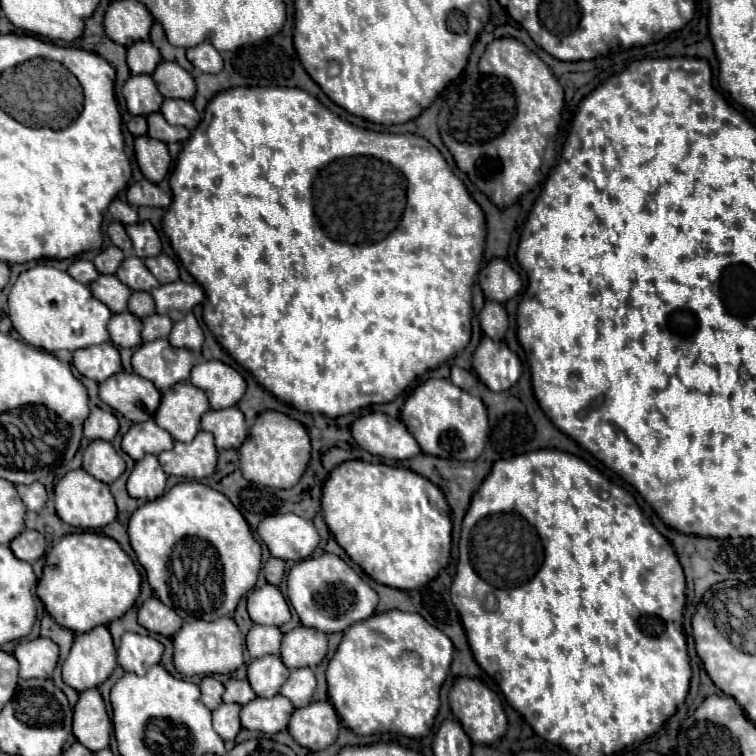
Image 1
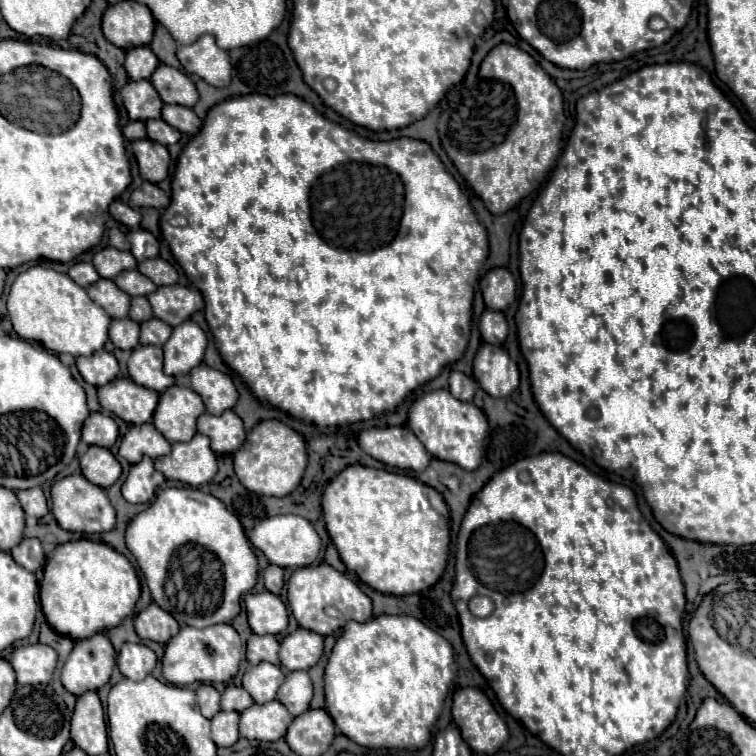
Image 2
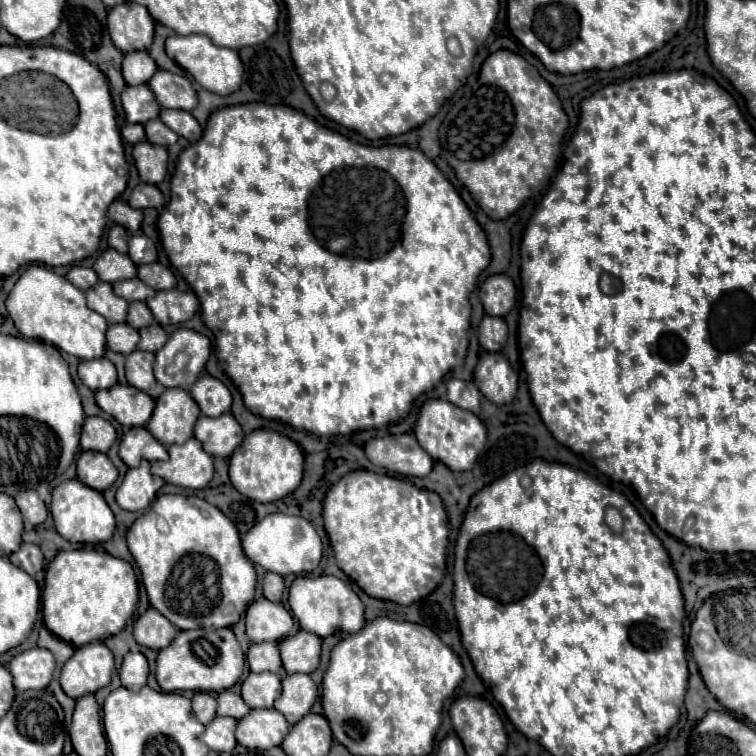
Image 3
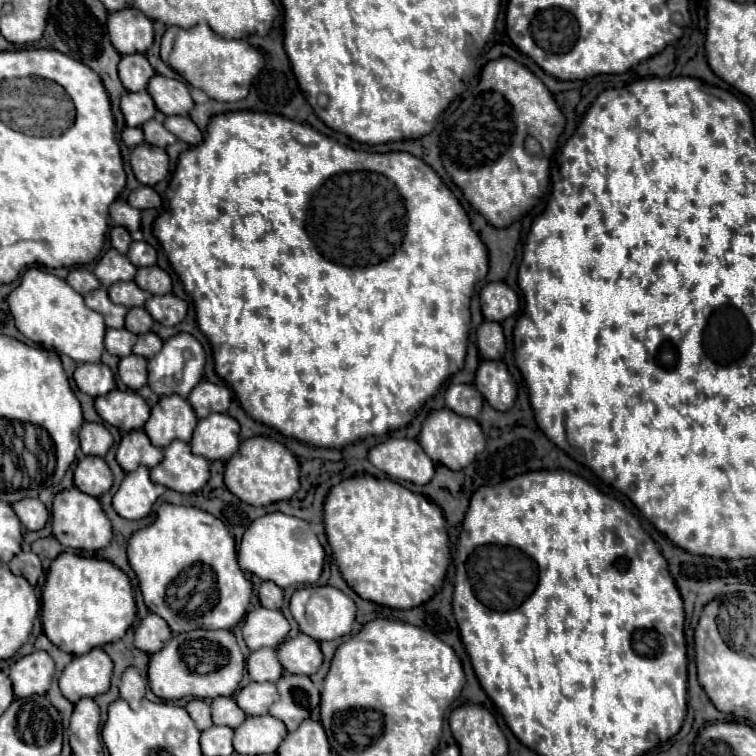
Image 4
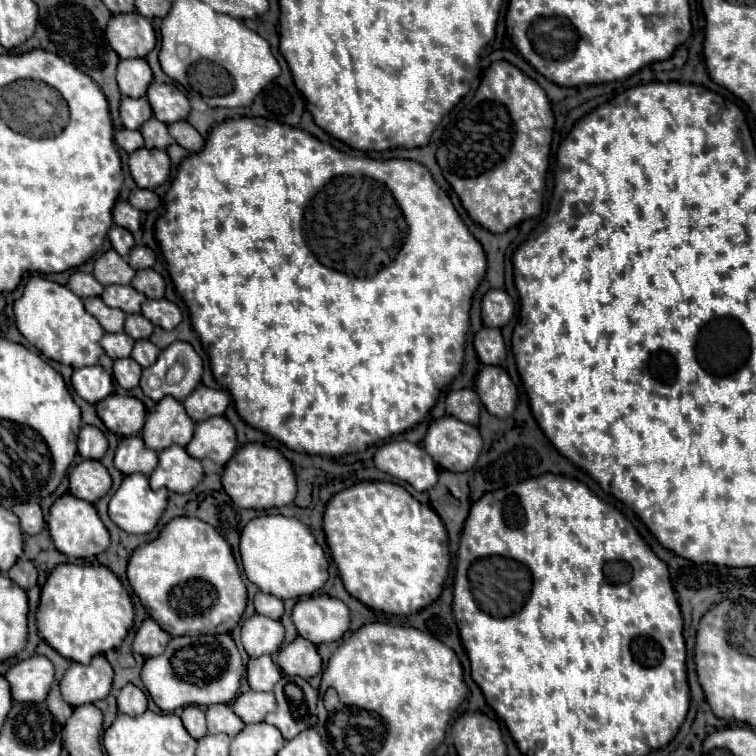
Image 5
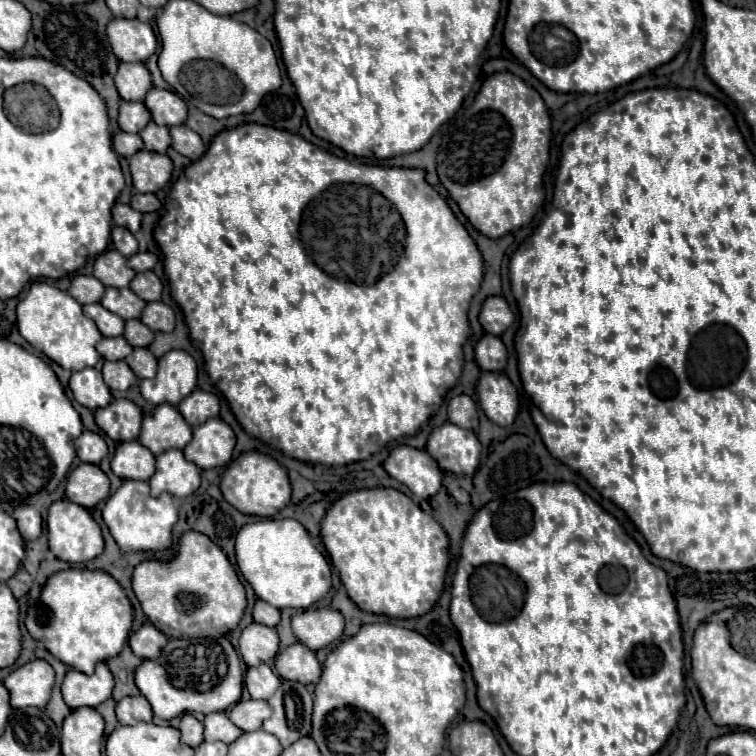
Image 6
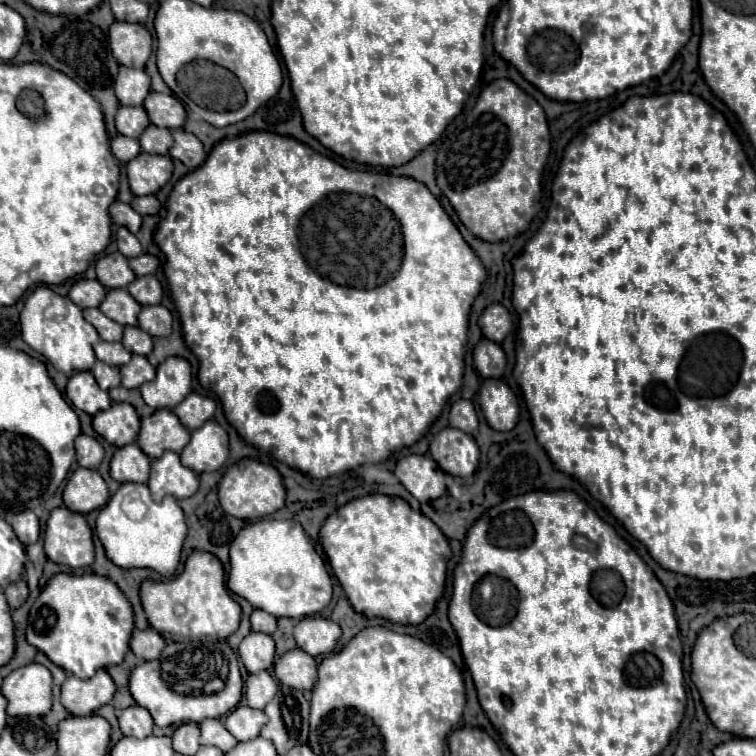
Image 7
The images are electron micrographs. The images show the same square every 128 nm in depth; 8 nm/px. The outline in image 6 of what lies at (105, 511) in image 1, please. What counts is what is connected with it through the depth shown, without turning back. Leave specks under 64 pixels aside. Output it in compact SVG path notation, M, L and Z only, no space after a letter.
M64 498L54 502L48 510L48 546L58 560L64 560L68 564L86 564L102 554L104 540L100 526L94 522L90 512Z

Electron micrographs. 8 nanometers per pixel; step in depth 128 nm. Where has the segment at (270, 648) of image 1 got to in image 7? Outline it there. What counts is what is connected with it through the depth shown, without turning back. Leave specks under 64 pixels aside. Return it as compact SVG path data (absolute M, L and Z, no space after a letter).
M266 670L258 672L258 674L250 674L250 678L246 680L248 706L262 710L272 700L276 690L278 690L278 684L274 682L274 678Z

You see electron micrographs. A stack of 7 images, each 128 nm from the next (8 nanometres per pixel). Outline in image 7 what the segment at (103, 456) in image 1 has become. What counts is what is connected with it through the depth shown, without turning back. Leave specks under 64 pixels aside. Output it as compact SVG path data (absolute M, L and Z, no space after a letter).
M78 468L64 488L64 506L78 514L88 514L108 502L108 486L96 470Z

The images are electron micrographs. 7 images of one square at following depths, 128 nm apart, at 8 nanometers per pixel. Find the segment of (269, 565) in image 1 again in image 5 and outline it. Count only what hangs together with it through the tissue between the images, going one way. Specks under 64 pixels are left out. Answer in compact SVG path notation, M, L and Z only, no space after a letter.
M256 592L256 596L254 596L254 608L256 608L258 614L274 618L274 620L278 620L282 616L282 612L284 612L282 600L276 600L274 596L268 596L264 592Z

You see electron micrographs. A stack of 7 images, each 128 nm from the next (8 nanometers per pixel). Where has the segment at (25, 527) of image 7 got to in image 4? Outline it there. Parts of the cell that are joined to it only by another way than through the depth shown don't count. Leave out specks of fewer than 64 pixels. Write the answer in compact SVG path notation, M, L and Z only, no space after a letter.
M24 498L14 504L14 512L26 530L42 530L48 520L48 510L38 498Z

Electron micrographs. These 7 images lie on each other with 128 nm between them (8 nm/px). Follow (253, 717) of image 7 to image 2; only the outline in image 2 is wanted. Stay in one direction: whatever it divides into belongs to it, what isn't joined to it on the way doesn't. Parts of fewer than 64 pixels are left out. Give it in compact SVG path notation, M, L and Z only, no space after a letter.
M274 664L252 666L242 678L244 690L252 696L256 704L266 704L274 700L282 682L284 682L284 672L280 666Z

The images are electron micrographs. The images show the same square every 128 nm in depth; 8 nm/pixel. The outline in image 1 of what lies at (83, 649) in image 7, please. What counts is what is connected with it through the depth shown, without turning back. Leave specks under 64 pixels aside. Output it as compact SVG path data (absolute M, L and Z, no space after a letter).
M98 532L68 534L56 546L52 546L50 552L46 554L46 566L44 566L44 574L38 582L36 594L44 602L46 612L52 616L52 620L58 626L68 628L74 634L82 634L100 624L108 626L110 622L122 618L134 606L134 602L140 594L140 572L136 570L134 562L120 548L120 544L116 540L102 536Z

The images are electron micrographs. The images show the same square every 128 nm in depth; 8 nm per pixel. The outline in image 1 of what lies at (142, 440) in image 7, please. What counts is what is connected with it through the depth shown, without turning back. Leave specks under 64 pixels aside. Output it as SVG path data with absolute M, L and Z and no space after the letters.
M180 382L162 394L154 420L158 426L168 430L174 440L188 442L200 430L200 418L208 408L208 398L200 388Z

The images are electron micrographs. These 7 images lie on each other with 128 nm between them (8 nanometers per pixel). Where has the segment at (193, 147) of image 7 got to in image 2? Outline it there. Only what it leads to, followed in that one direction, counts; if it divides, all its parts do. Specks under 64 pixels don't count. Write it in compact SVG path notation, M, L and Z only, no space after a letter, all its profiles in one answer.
M166 104L162 108L162 118L168 124L172 124L172 128L176 128L176 130L180 130L184 134L192 134L192 136L198 134L200 124L202 124L192 108L184 108L184 106L176 106L176 104L174 106Z

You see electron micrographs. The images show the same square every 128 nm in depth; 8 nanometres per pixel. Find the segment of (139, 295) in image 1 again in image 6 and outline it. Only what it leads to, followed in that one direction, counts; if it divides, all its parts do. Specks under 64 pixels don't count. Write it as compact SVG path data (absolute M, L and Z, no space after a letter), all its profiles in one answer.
M126 320L124 338L128 340L128 344L132 344L132 348L148 348L154 340L154 334L140 320Z

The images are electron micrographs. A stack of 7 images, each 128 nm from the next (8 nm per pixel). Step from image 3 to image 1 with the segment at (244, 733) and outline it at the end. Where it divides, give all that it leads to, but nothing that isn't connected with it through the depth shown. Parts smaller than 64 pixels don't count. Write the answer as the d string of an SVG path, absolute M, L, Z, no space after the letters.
M280 694L272 698L254 698L242 706L240 720L246 730L260 730L264 734L278 734L286 730L294 708L292 702Z

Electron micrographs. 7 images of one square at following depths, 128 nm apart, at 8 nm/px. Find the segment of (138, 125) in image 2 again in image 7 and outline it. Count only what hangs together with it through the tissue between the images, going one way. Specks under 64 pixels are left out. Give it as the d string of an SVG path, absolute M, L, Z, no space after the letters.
M116 136L112 138L112 154L120 160L120 162L128 162L132 158L136 158L140 154L140 144L138 140L132 140L128 136Z

